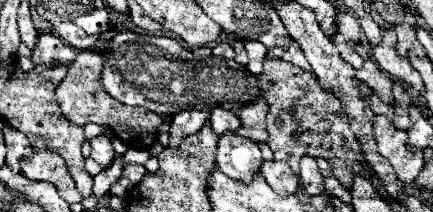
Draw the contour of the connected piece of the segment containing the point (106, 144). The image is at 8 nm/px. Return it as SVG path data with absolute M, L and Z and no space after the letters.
M96 137L96 139L90 139L90 147L92 147L92 153L90 157L100 165L100 167L108 167L114 159L114 147L112 147L112 141L108 137Z

